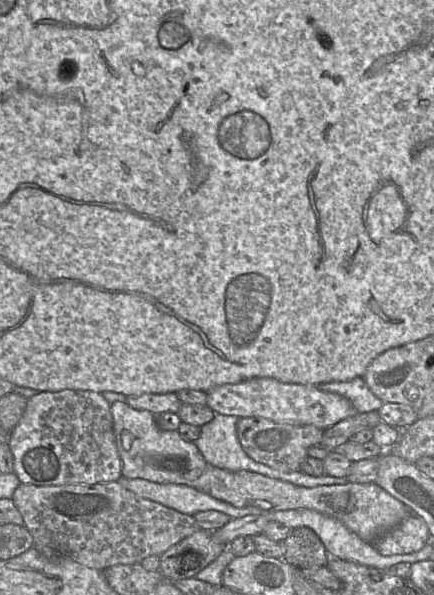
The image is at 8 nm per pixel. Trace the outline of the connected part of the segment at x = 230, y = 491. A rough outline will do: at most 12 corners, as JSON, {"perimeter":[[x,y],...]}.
{"perimeter":[[111,404],[122,477],[235,507],[311,509],[374,543],[409,509],[376,483],[297,486],[209,464],[148,410]]}

